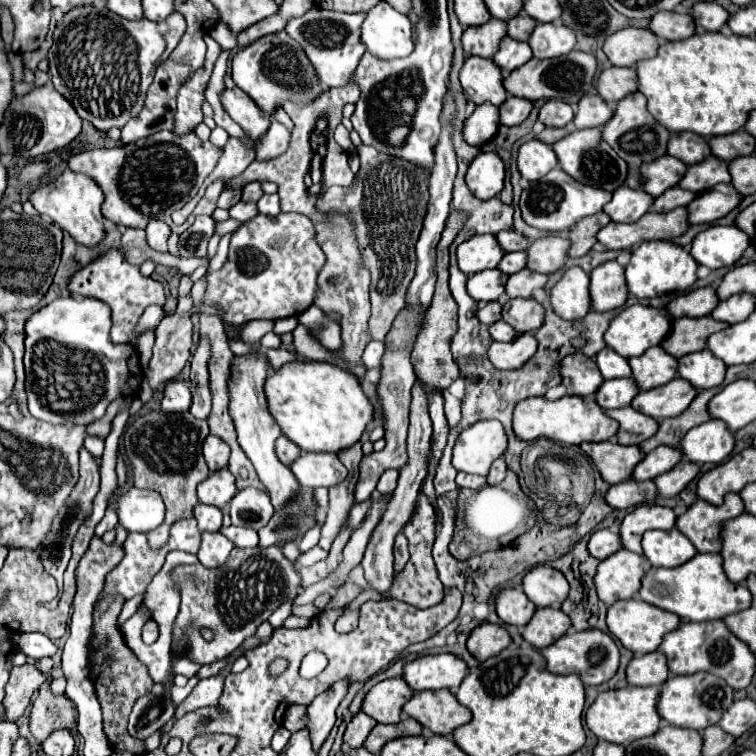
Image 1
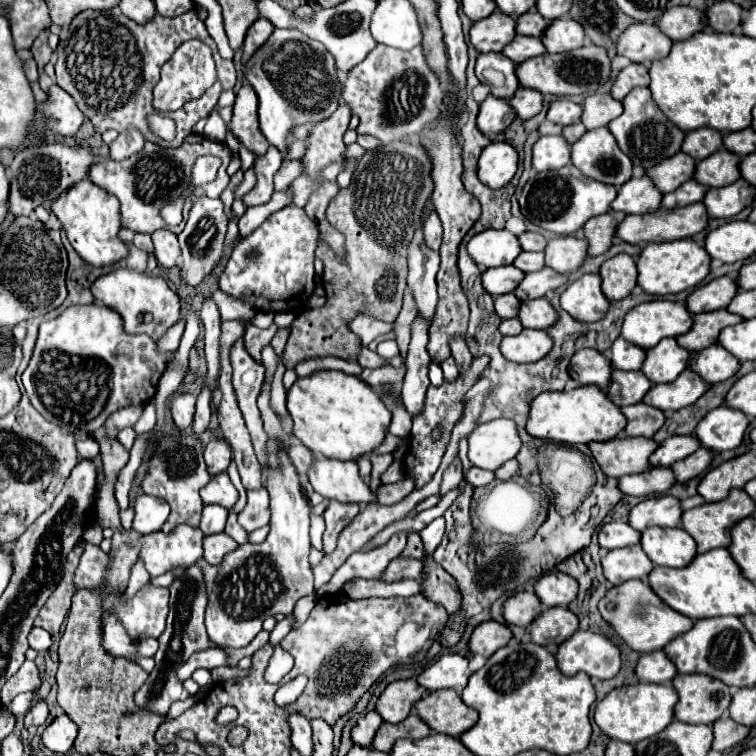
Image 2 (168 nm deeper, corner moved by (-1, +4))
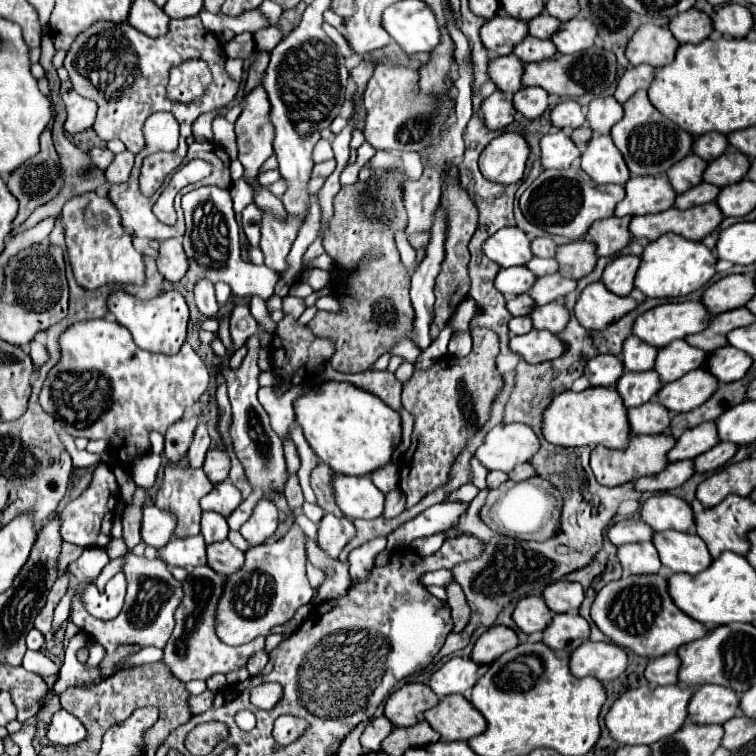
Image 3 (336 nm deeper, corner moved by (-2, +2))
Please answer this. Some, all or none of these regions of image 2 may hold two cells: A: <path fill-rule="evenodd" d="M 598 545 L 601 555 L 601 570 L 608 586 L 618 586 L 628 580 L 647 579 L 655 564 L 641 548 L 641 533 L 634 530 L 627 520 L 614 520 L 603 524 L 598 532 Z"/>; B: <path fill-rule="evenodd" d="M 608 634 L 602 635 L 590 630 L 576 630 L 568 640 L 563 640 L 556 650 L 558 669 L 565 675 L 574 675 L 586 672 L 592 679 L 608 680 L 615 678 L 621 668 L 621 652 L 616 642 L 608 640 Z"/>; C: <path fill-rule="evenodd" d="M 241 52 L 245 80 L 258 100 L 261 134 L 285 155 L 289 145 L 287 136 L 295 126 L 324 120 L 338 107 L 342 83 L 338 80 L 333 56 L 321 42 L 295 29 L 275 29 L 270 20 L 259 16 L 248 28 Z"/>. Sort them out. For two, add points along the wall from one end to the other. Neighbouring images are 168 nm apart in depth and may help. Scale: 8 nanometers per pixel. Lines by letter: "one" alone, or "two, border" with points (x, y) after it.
A: two, border (640, 545), (635, 543), (607, 549), (602, 552)
B: one
C: two, border (274, 28), (259, 46), (244, 64)

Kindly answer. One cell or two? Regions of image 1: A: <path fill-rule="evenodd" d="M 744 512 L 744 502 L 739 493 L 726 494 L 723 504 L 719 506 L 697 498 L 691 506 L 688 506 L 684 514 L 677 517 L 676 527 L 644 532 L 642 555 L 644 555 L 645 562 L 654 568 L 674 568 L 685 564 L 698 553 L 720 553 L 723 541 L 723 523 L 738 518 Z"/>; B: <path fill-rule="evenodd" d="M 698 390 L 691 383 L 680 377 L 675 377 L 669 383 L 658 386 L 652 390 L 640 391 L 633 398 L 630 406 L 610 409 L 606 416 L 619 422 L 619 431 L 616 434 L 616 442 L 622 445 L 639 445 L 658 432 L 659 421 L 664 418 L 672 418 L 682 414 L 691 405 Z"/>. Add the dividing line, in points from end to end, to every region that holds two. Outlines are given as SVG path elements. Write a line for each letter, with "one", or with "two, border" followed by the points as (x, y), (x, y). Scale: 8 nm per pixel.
A: two, border (675, 527), (692, 543), (697, 553)
B: two, border (630, 406), (654, 417), (658, 421)

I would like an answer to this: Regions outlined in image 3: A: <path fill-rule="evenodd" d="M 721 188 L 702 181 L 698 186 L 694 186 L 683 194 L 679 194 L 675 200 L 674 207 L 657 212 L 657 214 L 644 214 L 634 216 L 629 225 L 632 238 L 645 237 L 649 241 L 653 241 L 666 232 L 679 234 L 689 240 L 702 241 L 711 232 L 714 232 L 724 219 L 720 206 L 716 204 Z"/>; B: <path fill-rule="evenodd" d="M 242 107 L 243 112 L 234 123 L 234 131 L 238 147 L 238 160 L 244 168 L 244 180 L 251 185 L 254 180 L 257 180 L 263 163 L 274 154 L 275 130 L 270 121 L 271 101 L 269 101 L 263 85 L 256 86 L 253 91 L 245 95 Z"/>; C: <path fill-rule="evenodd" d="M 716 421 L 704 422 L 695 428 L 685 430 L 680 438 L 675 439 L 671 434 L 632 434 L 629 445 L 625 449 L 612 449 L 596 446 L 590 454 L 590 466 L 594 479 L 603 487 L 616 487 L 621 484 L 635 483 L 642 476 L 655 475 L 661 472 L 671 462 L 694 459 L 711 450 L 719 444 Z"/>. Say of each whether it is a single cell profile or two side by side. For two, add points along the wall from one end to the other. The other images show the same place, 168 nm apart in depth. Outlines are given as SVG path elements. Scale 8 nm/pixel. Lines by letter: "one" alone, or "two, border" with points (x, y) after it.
A: two, border (715, 202), (711, 201), (709, 203), (693, 205), (686, 209), (674, 207)
B: one
C: two, border (676, 439), (667, 453), (669, 463)

